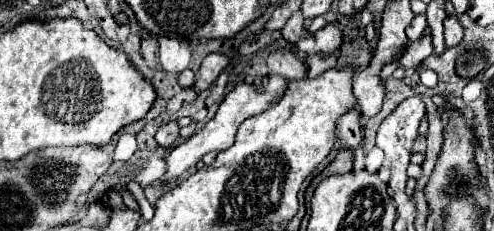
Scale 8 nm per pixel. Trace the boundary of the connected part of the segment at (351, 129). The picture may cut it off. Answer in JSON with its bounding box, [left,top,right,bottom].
[338,111,364,149]

